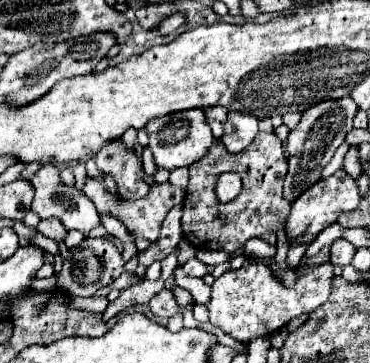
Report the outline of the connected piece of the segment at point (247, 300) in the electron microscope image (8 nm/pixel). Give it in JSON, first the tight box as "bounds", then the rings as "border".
{"bounds":[210,259,332,343],"border":[[[246,259],[240,269],[222,273],[210,287],[210,323],[240,343],[250,343],[260,335],[272,335],[290,319],[302,313],[312,313],[316,307],[320,307],[330,295],[332,277],[332,265],[324,263],[322,267],[298,277],[294,289],[286,289],[260,259]]]}

